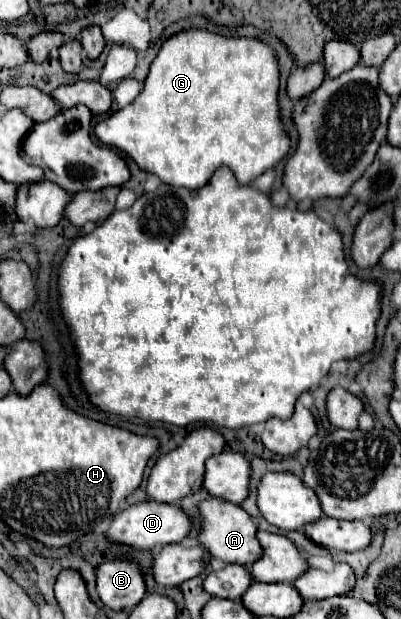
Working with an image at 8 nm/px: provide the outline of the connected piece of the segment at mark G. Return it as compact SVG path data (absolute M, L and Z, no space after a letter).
M203 28L177 32L163 42L143 92L129 106L101 120L95 126L95 134L101 142L129 154L139 168L157 174L167 184L201 188L223 164L235 172L241 184L249 184L291 150L291 136L281 122L277 52L257 38L229 38Z

